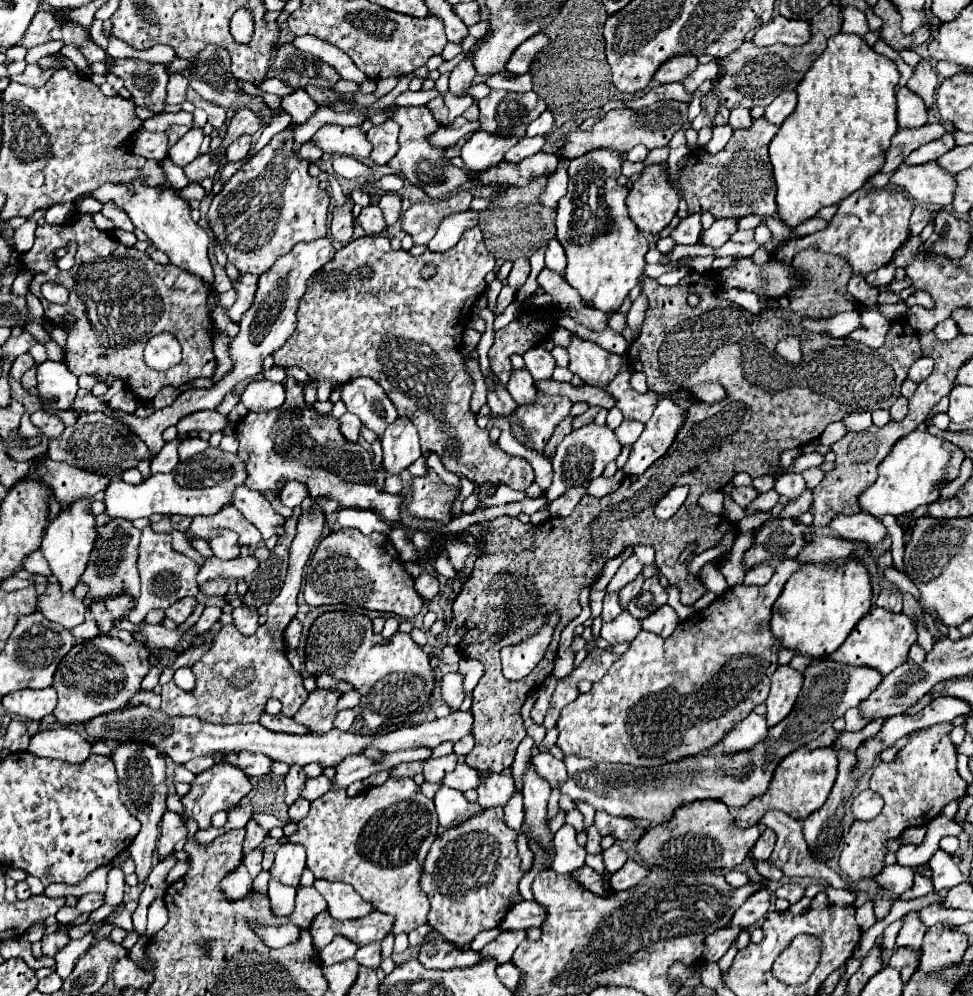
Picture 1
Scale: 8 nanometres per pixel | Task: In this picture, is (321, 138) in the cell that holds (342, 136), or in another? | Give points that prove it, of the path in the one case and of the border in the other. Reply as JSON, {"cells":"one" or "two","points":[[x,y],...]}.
{"cells":"one","points":[[332,136]]}

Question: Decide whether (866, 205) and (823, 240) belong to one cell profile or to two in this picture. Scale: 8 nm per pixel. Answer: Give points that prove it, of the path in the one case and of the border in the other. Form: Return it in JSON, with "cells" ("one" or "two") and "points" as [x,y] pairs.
{"cells":"one","points":[[840,213]]}

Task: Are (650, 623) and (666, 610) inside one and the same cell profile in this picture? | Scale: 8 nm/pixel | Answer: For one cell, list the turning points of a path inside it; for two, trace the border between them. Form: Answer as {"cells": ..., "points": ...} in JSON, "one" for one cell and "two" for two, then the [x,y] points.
{"cells":"one","points":[[661,619]]}

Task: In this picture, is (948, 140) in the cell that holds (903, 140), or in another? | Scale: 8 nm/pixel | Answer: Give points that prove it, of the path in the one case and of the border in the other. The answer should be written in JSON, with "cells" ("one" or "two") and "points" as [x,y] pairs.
{"cells":"two","points":[[904,162],[904,159],[912,151],[934,139],[940,138],[945,132]]}

